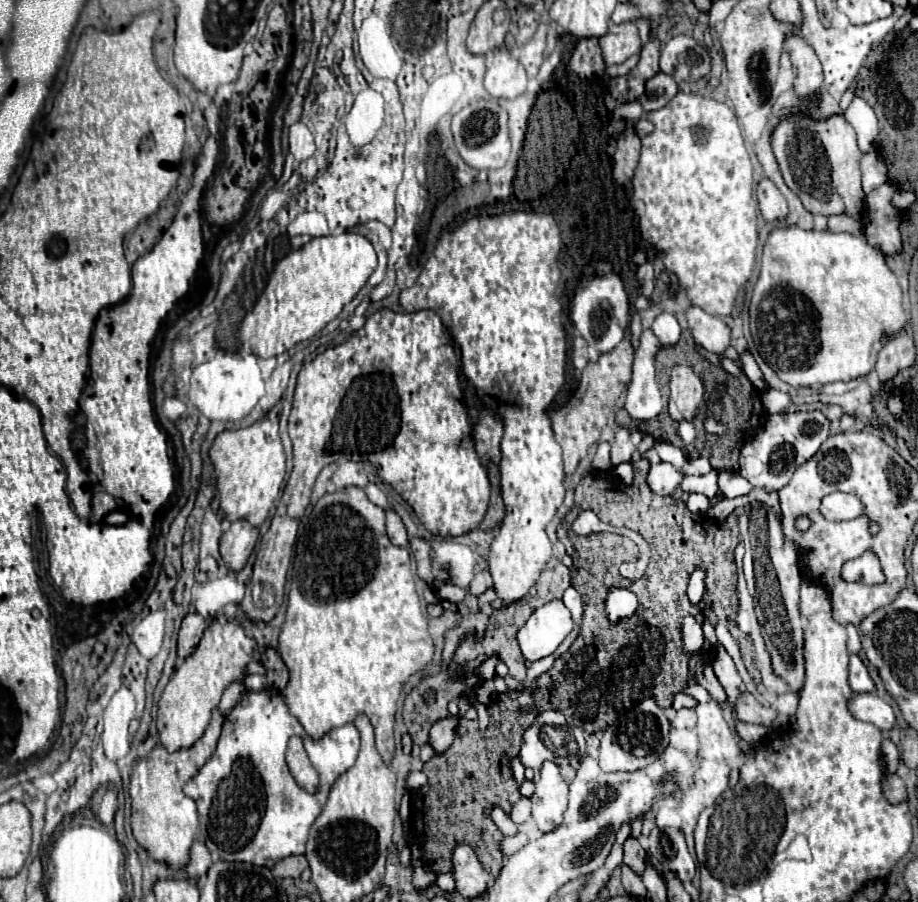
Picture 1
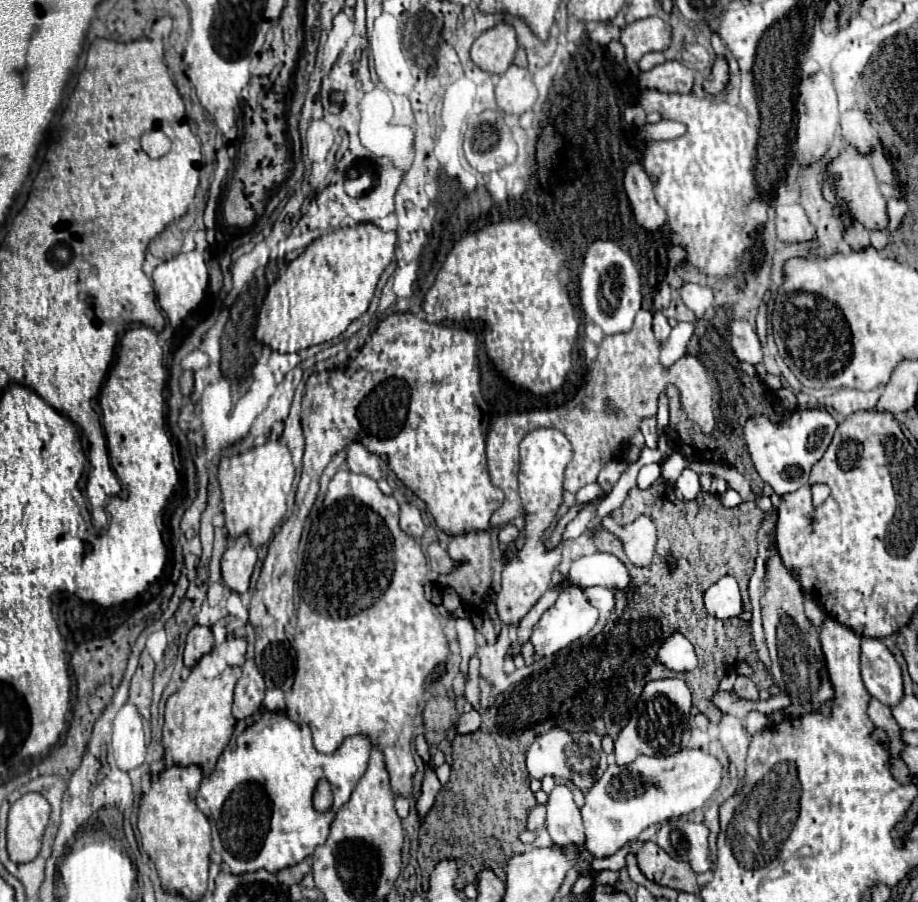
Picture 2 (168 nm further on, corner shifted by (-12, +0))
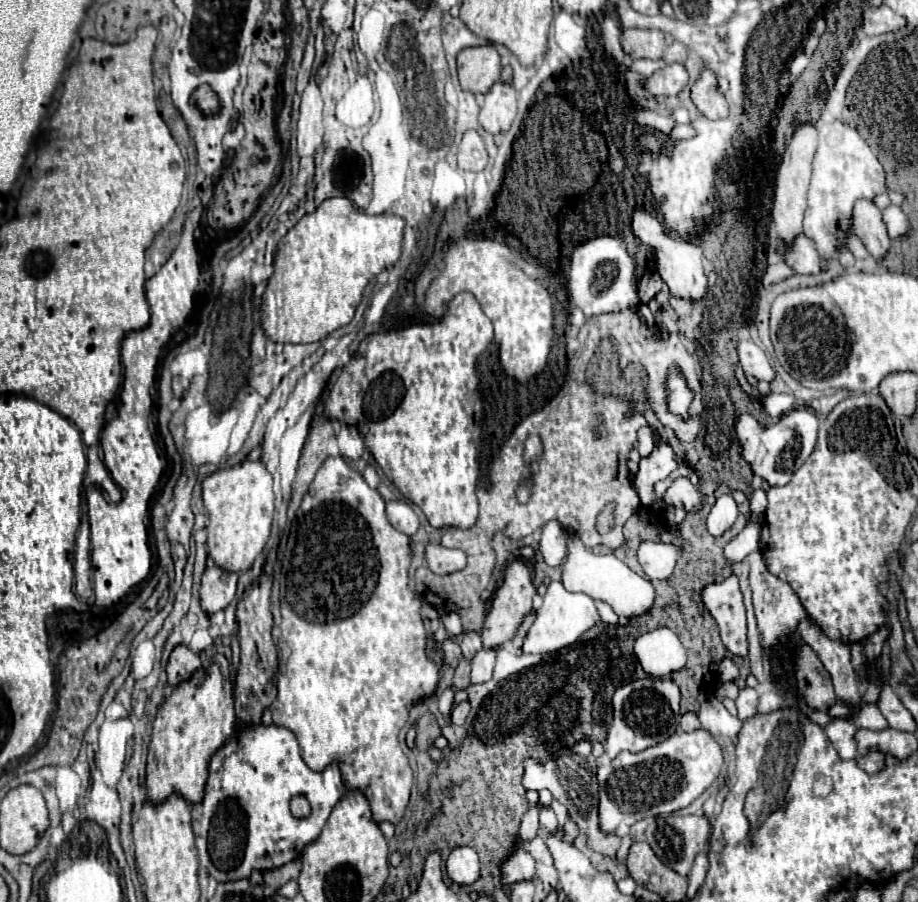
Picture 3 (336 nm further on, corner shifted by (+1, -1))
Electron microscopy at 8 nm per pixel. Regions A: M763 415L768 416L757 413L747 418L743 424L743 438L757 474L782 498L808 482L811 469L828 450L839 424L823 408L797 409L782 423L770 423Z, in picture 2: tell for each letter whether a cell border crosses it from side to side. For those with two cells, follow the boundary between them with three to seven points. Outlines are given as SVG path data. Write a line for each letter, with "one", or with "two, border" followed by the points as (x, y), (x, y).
A: one

